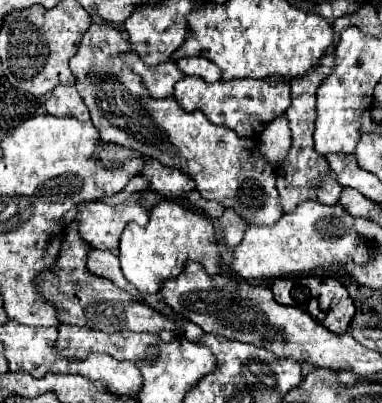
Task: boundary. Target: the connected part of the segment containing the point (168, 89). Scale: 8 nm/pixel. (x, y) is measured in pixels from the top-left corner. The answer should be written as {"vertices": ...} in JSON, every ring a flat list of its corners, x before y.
{"vertices":[[129,50,123,56,123,62,129,64,135,74,141,76,143,84,147,86,147,90,149,90,149,94,153,98,171,96,173,94,173,86,185,76,185,74,181,74,181,70,177,70,175,62,163,62,163,64,159,64,155,68,149,68,149,66,143,64,143,60,133,50]]}

